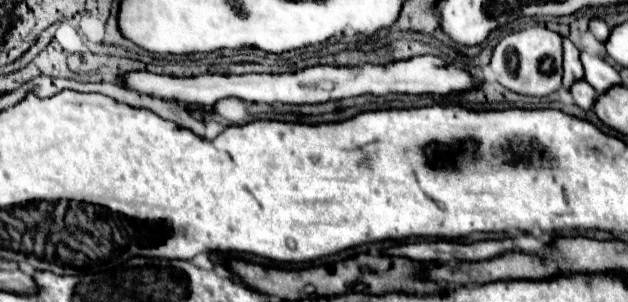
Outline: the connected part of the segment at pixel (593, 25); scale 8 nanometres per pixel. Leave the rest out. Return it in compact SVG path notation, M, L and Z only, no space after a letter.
M592 18L592 20L590 20L590 30L592 30L592 34L594 34L600 42L604 42L604 40L608 38L608 34L610 34L610 26L608 26L604 20L600 20L600 18Z

